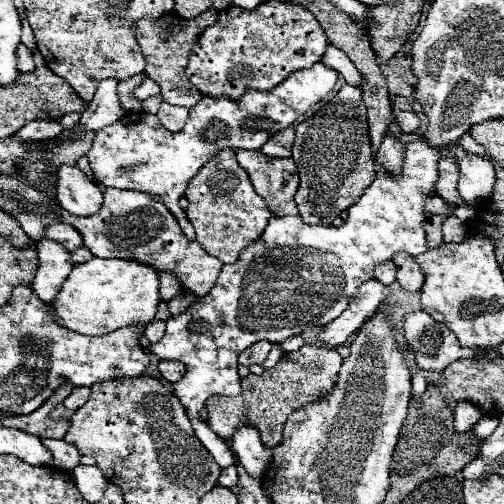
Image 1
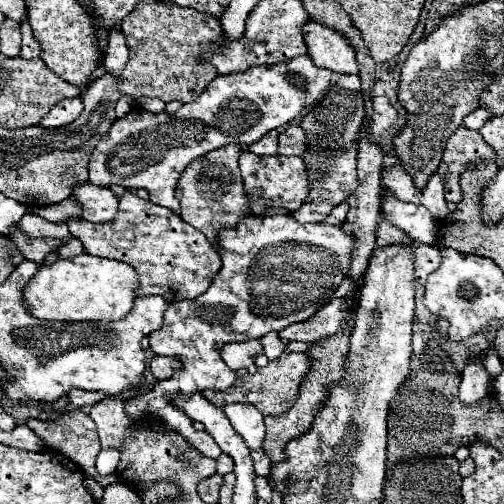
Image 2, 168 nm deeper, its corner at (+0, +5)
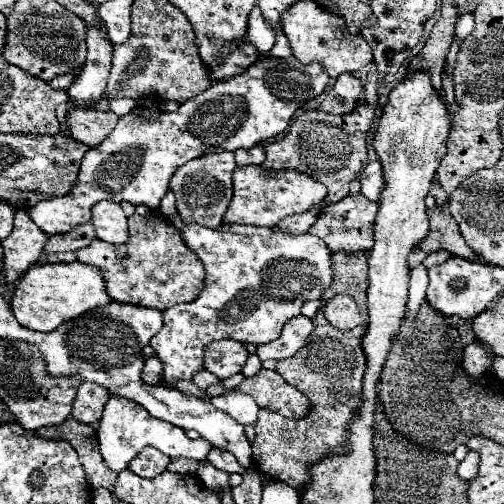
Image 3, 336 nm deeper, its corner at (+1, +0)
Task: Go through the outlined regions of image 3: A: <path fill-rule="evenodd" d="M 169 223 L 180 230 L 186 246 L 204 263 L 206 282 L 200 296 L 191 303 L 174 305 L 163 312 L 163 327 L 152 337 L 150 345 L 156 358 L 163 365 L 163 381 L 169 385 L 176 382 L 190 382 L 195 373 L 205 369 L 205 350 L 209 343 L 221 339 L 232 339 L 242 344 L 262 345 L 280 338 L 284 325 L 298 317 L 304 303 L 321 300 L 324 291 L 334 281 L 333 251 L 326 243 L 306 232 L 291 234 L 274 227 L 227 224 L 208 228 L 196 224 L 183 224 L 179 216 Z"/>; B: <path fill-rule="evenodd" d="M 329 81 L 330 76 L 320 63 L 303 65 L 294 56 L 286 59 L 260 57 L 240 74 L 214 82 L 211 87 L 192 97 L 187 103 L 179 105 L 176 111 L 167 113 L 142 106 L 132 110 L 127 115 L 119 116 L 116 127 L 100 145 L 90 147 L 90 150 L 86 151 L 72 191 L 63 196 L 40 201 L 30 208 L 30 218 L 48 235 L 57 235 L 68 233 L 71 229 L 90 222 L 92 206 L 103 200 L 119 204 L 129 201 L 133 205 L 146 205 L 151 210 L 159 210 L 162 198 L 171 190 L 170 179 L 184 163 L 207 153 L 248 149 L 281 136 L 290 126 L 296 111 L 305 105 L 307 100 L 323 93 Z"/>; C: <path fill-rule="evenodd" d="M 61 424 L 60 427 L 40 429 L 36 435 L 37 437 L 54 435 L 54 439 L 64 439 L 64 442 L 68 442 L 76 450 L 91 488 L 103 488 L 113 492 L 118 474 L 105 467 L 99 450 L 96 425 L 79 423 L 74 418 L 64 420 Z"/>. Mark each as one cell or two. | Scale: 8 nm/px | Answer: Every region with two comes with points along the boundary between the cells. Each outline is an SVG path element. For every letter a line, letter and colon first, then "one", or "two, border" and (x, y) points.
A: one
B: one
C: one

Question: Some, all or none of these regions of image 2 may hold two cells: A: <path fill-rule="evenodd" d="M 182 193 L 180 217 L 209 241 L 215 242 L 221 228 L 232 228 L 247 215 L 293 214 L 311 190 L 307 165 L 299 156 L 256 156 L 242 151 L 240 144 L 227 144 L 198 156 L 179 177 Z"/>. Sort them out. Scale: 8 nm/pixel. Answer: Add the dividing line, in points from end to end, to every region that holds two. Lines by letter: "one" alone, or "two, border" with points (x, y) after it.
A: two, border (242, 151), (238, 155), (237, 164), (251, 213)

